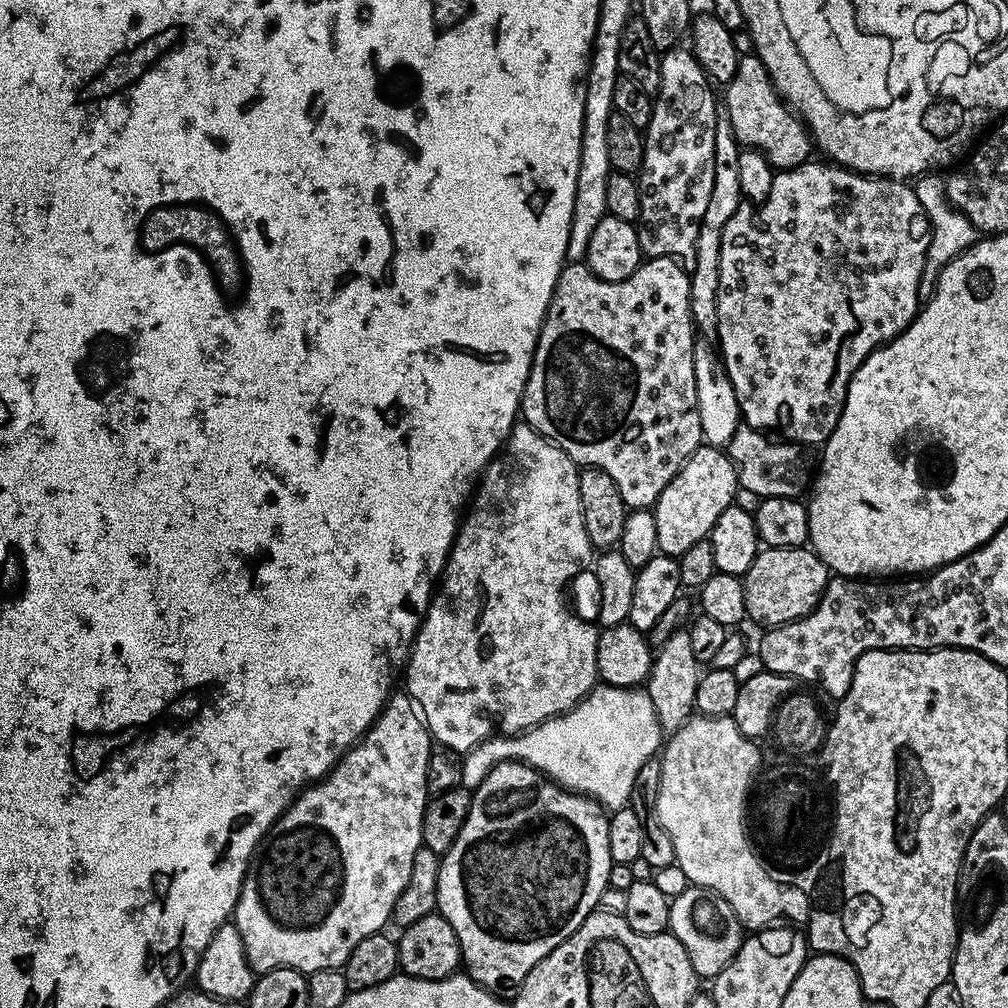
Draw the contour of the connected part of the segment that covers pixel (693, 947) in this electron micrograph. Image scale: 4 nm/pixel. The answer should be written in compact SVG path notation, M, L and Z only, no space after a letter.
M689 886L682 894L671 897L668 909L670 918L668 928L673 936L686 946L686 954L690 954L690 962L694 966L697 977L715 978L738 954L740 943L746 932L740 919L734 914L730 902L708 888Z

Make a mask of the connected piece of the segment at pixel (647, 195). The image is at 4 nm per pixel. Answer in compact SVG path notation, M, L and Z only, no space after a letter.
M687 47L667 49L660 57L661 86L654 95L652 117L644 133L644 157L638 173L640 190L640 219L638 231L641 251L647 257L670 256L682 262L696 258L697 232L701 218L710 202L710 190L714 190L714 138L718 96L712 93L713 85L708 75L700 69L695 56Z

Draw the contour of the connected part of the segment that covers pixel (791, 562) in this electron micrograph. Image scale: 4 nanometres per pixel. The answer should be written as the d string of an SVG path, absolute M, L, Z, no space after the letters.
M761 547L760 553L754 558L750 570L743 577L744 589L746 590L747 619L763 626L775 626L788 624L792 620L801 620L806 614L810 614L818 606L820 595L830 579L830 570L820 561L819 556L812 551L811 547L803 548L770 548Z

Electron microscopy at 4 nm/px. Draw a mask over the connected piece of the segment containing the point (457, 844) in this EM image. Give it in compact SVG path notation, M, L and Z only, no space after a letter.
M504 760L498 766L494 766L490 774L486 774L484 781L472 792L470 814L466 814L466 822L458 838L454 838L454 846L450 846L450 850L443 853L436 899L440 915L446 918L446 922L450 922L450 926L454 926L454 934L460 943L463 971L474 983L485 988L490 994L499 996L505 1002L511 1001L512 997L518 994L522 982L526 982L526 974L530 974L530 970L538 966L538 962L542 962L542 958L546 958L550 950L566 942L566 938L570 938L570 934L574 934L574 930L582 926L582 922L591 912L597 911L599 904L596 903L603 898L604 892L609 891L608 879L613 865L610 858L608 818L609 813L604 805L597 804L592 797L582 796L578 792L570 792L558 784L553 784L539 770L517 760Z

